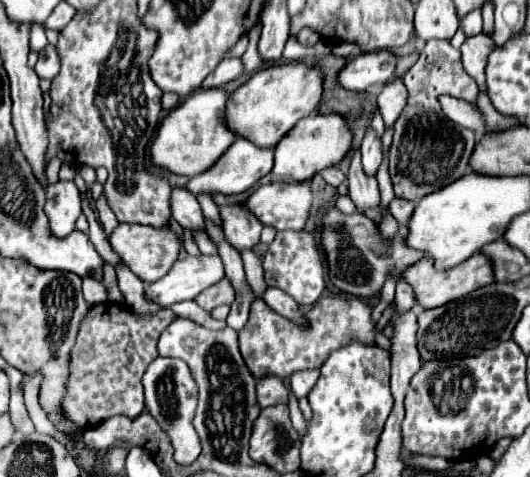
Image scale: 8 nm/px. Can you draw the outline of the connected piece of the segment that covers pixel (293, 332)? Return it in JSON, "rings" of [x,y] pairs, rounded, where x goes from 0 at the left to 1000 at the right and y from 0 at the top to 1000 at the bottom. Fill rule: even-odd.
{"rings":[[[608,621],[589,650],[577,654],[577,667],[585,671],[581,688],[570,688],[566,679],[525,662],[517,650],[509,650],[494,625],[483,625],[472,637],[472,667],[460,683],[460,692],[449,696],[449,721],[457,751],[464,767],[475,776],[479,792],[517,784],[525,792],[540,792],[555,784],[558,776],[577,771],[604,771],[615,759],[615,746],[626,734],[638,734],[657,721],[657,713],[675,709],[691,721],[706,717],[706,692],[709,683],[698,671],[702,642],[691,633],[664,625],[664,621]]]}

